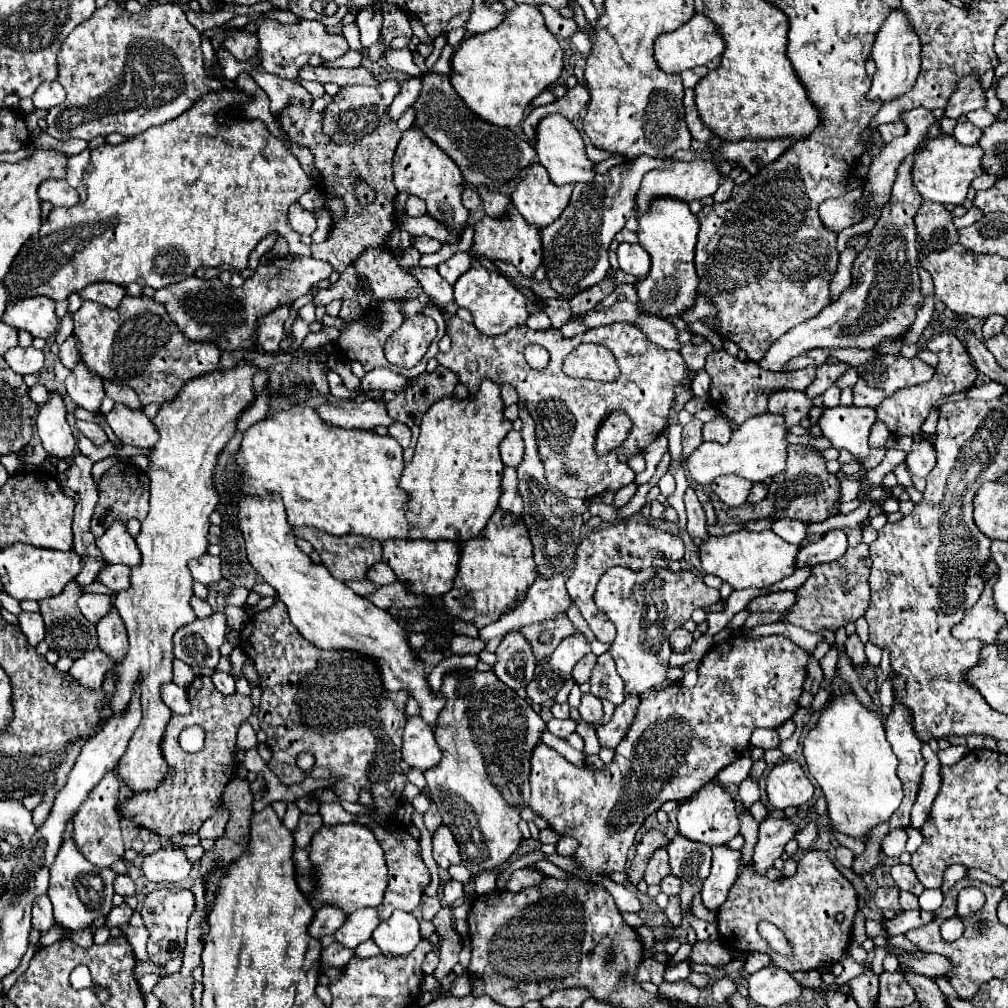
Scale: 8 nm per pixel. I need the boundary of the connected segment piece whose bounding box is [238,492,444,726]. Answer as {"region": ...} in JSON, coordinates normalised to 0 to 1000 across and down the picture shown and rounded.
{"region":[[[272,488],[264,492],[236,492],[236,518],[244,538],[244,552],[250,563],[274,585],[274,591],[284,599],[290,619],[296,627],[319,645],[351,645],[367,651],[379,669],[383,685],[405,685],[419,702],[419,712],[431,720],[435,706],[440,702],[440,692],[427,687],[421,661],[405,641],[401,623],[385,605],[373,603],[363,593],[351,589],[341,577],[331,575],[319,560],[312,560],[294,538],[290,522],[284,516],[280,494]]]}

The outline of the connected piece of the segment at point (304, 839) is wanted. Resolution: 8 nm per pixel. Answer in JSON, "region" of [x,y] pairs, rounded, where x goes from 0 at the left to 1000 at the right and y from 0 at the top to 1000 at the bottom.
{"region":[[[300,808],[300,810],[298,810],[298,817],[296,817],[294,825],[292,825],[294,839],[296,839],[296,841],[304,841],[304,839],[308,837],[310,827],[312,827],[317,819],[319,819],[319,810],[317,810],[317,808],[313,808],[313,810],[310,810],[310,808]]]}

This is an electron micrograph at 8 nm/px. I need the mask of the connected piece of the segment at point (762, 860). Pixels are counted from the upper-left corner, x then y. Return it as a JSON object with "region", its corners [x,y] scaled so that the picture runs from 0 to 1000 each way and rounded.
{"region":[[[762,810],[754,817],[752,837],[750,837],[748,849],[746,849],[748,867],[760,869],[760,865],[768,859],[770,851],[776,849],[776,843],[782,837],[782,833],[788,831],[790,823],[792,823],[792,819],[786,817],[784,813],[766,812],[766,810]]]}

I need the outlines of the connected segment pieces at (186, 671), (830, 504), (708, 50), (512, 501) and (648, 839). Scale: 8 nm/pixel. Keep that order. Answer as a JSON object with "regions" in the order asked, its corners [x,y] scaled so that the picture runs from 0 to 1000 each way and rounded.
{"regions":[[[[173,655],[173,673],[171,673],[171,677],[179,683],[187,683],[188,675],[192,675],[192,669],[190,669],[188,661],[179,657],[179,655]]],[[[784,442],[782,444],[782,462],[780,468],[768,472],[762,484],[762,492],[750,500],[736,500],[732,504],[724,504],[712,496],[712,518],[742,518],[754,514],[788,514],[796,518],[815,518],[825,510],[831,510],[829,494],[833,490],[833,482],[827,470],[819,466],[819,454],[815,454],[810,446],[802,442]]],[[[688,14],[687,20],[683,20],[669,32],[661,32],[661,34],[653,36],[653,40],[649,44],[649,58],[659,71],[675,73],[677,69],[683,69],[688,65],[698,65],[706,58],[714,56],[718,52],[718,48],[720,48],[720,42],[716,40],[710,24],[706,20],[702,20],[698,14]]],[[[500,464],[498,470],[498,492],[494,502],[508,510],[518,510],[518,492],[514,488],[514,474],[512,464]]],[[[643,823],[635,837],[631,839],[631,849],[627,853],[625,859],[629,859],[629,863],[623,863],[623,875],[627,879],[631,879],[635,873],[637,873],[637,867],[639,867],[639,861],[645,853],[645,849],[653,843],[653,841],[661,841],[661,837],[665,837],[665,833],[661,831],[661,825],[659,823]]]]}

